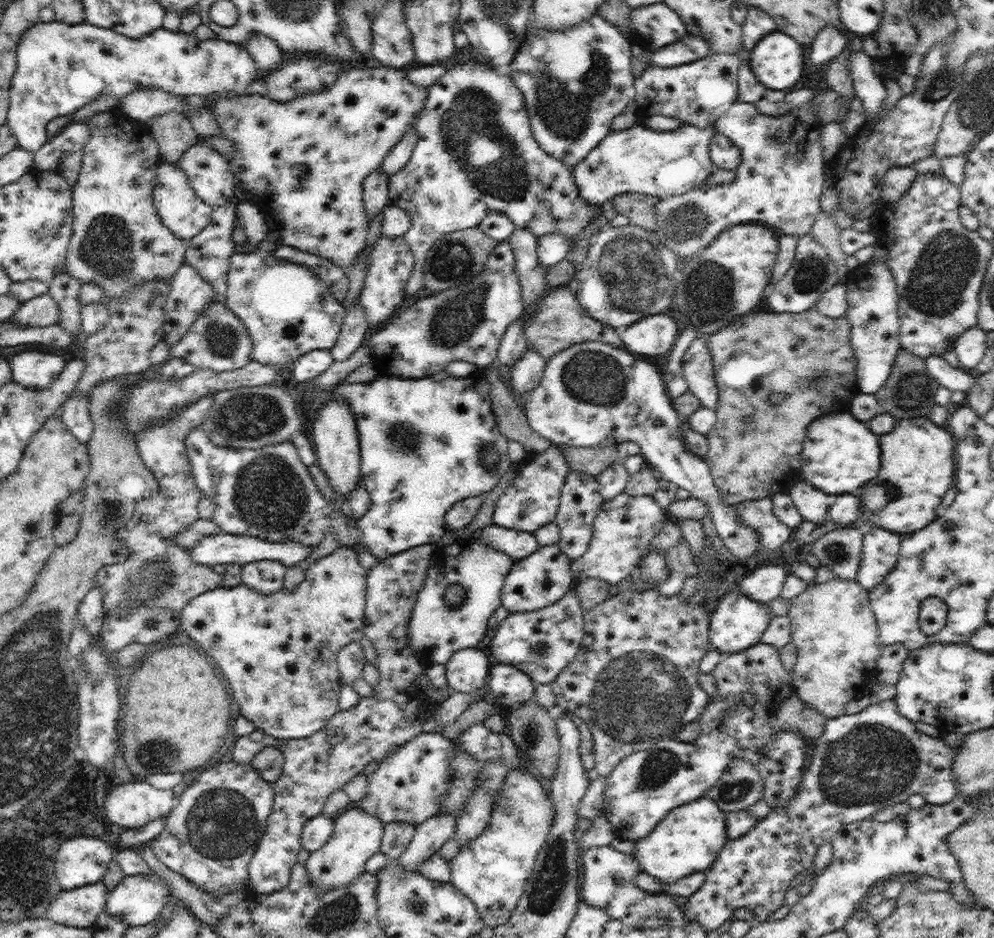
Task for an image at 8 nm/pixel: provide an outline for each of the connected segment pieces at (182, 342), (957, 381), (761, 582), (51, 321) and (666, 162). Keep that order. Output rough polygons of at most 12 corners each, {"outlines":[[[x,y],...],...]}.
{"outlines":[[[224,302],[200,311],[172,356],[195,368],[246,366],[252,338]],[[928,356],[929,374],[952,392],[969,393],[976,376]],[[762,566],[740,581],[740,592],[772,602],[782,592],[786,566]],[[48,292],[24,301],[12,325],[56,325],[60,307]],[[714,125],[611,129],[571,168],[579,196],[662,200],[716,170]]]}

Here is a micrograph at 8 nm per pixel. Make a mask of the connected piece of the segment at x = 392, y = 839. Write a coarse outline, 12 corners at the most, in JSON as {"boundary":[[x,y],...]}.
{"boundary":[[389,822],[380,852],[398,859],[411,843],[416,824]]}

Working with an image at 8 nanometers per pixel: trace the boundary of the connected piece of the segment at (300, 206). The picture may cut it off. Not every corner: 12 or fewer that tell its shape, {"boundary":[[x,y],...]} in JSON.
{"boundary":[[347,67],[282,102],[211,100],[238,190],[348,270],[364,180],[428,96]]}

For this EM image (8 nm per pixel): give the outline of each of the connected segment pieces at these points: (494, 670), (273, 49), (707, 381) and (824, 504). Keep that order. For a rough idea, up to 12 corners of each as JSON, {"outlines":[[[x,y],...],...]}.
{"outlines":[[[493,662],[487,684],[498,705],[531,700],[535,685],[514,665]],[[252,34],[245,47],[260,74],[285,63],[283,49],[264,34]],[[697,336],[682,370],[701,406],[716,410],[719,392],[707,336]],[[798,482],[788,493],[804,521],[828,519],[826,492]]]}

